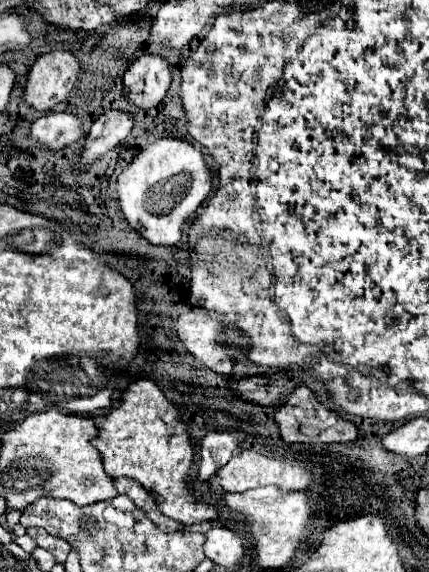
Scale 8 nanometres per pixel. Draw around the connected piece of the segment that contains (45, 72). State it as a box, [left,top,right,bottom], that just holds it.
[23,52,79,112]

